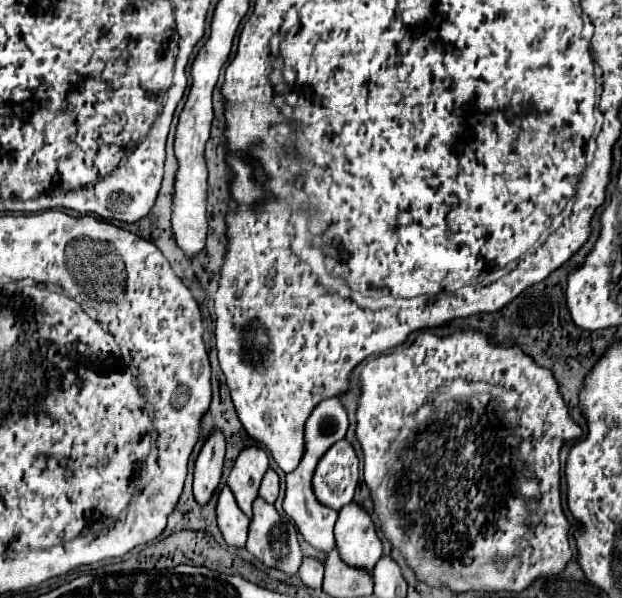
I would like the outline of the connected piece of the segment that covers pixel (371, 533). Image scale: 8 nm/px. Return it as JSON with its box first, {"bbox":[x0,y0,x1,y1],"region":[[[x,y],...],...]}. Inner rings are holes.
{"bbox":[335,502,383,574],"region":[[[353,502],[347,504],[345,510],[339,510],[335,524],[335,542],[339,556],[347,566],[365,570],[369,574],[383,556],[375,524],[371,522],[369,514]]]}

